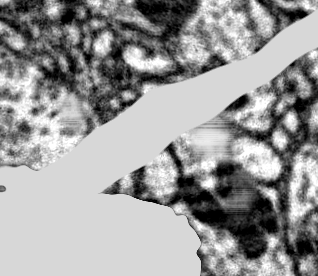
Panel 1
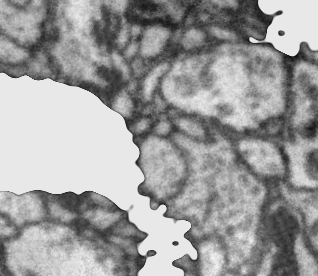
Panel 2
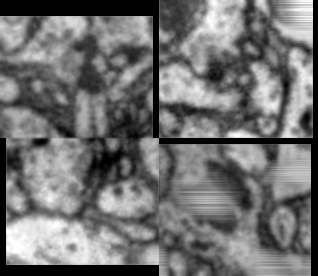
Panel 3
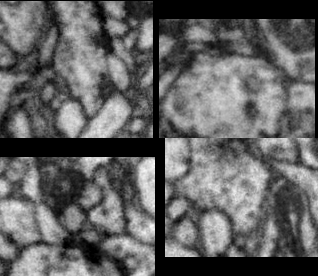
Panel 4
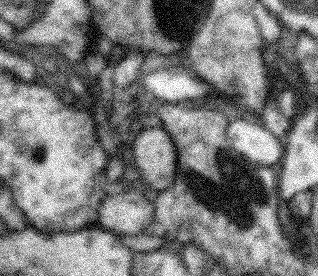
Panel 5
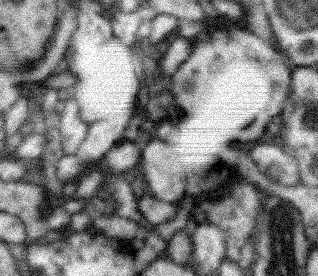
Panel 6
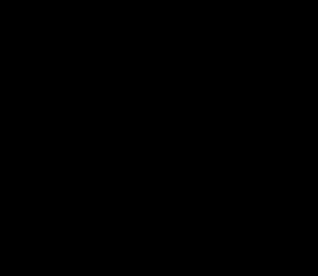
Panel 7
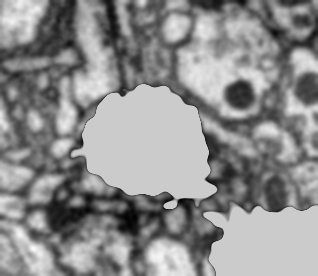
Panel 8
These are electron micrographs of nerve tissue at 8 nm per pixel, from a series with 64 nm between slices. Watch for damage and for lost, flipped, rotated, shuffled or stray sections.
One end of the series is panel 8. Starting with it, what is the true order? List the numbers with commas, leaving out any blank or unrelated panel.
8, 6, 4, 2, 3, 5, 1

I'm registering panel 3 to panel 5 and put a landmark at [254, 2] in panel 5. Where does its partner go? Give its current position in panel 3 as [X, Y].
[247, 4]

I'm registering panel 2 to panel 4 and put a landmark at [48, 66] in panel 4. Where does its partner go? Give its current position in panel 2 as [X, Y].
[55, 66]

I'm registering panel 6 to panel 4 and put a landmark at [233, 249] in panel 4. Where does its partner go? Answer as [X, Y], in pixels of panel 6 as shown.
[228, 269]

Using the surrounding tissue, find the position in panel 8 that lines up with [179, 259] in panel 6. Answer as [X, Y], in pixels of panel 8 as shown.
[176, 235]

